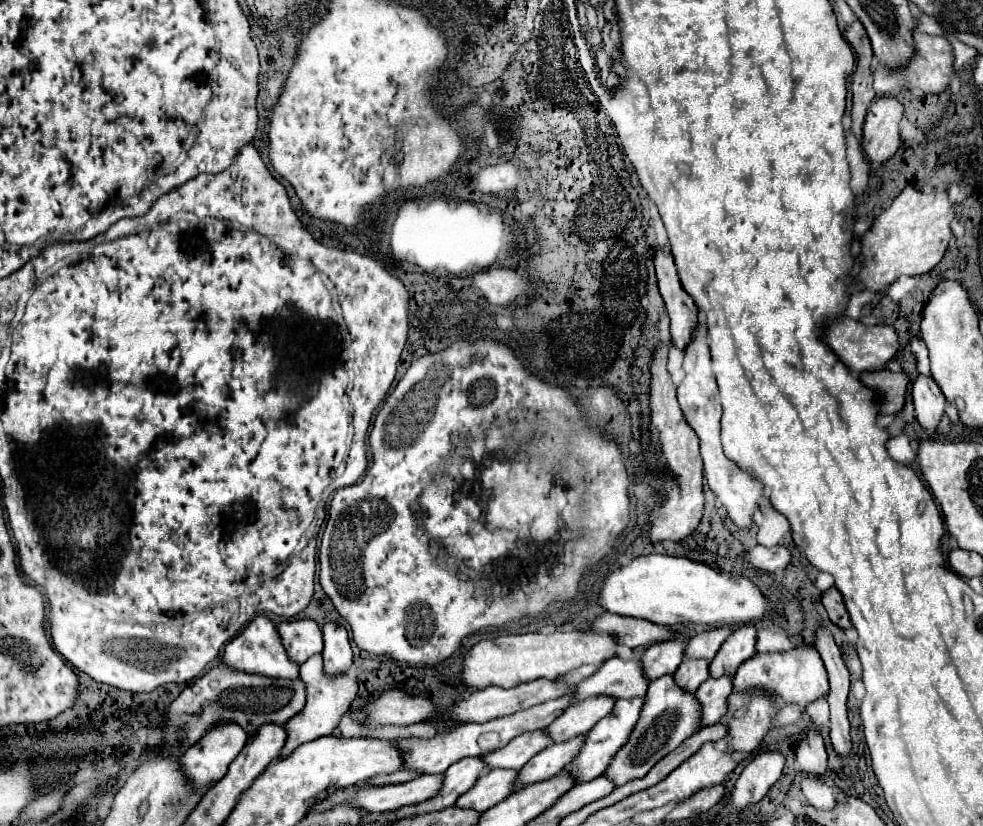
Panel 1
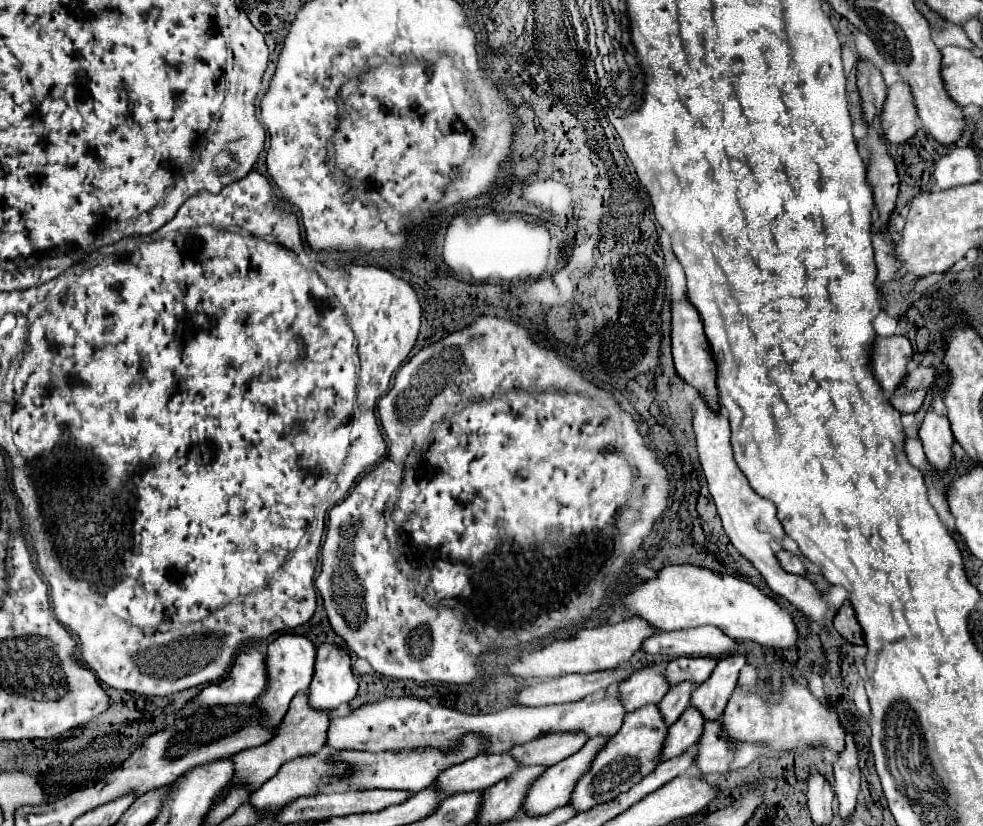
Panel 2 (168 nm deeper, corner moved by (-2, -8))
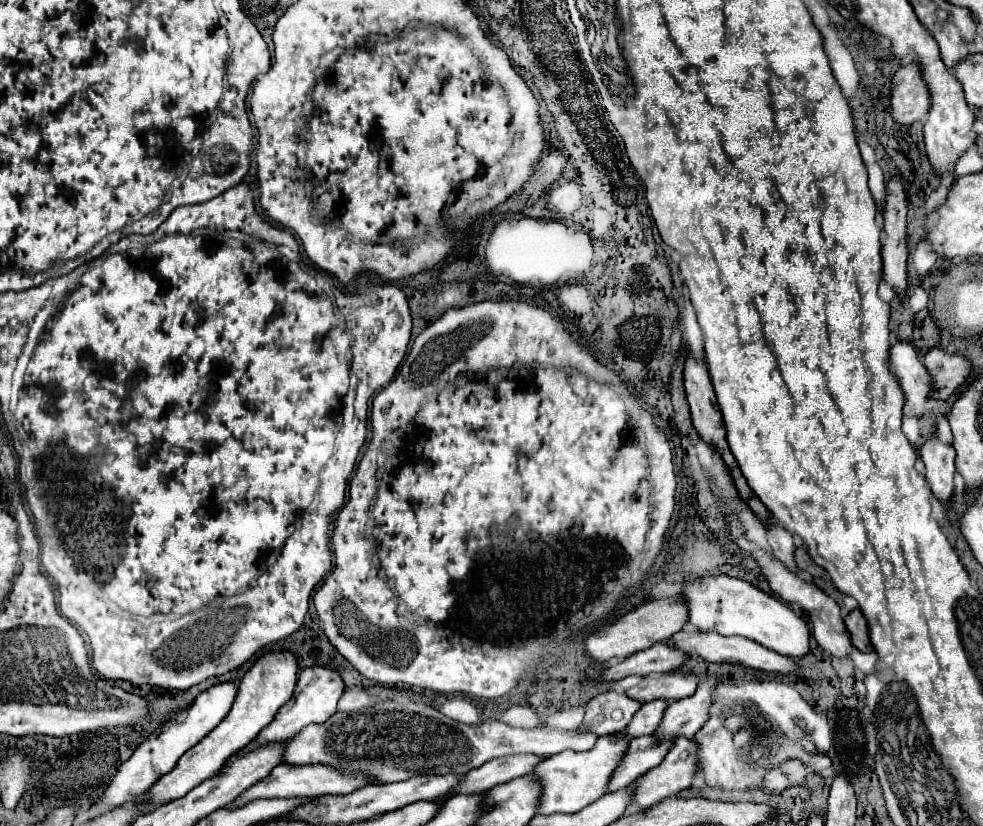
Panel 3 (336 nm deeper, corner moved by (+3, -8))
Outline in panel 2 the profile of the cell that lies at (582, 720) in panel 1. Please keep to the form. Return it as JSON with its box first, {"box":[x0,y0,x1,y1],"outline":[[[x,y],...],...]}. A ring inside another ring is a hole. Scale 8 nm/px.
{"box":[509,731,587,765],"outline":[[[565,731],[565,733],[547,733],[529,743],[515,745],[509,753],[519,757],[523,765],[557,765],[565,757],[577,753],[587,743],[583,731]]]}

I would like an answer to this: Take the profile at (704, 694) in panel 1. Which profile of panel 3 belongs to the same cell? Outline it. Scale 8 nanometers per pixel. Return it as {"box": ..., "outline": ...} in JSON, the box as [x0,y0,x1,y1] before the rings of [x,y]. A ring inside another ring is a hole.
{"box":[606,735,670,793],"outline":[[[646,735],[630,741],[628,751],[624,753],[620,765],[614,769],[608,781],[606,793],[614,793],[618,789],[628,787],[642,773],[646,773],[654,765],[660,765],[662,757],[666,755],[666,749],[670,749],[670,743],[656,743],[654,735]]]}

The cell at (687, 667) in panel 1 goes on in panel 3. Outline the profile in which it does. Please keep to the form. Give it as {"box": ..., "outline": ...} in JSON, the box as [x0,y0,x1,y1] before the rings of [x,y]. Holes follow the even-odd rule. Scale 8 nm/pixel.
{"box":[618,701,668,741],"outline":[[[650,701],[650,705],[642,705],[634,713],[634,717],[626,725],[626,729],[622,729],[618,733],[622,737],[626,737],[626,741],[636,739],[636,737],[642,737],[642,735],[652,735],[658,729],[658,725],[660,725],[662,713],[664,713],[666,707],[668,707],[666,701]]]}

